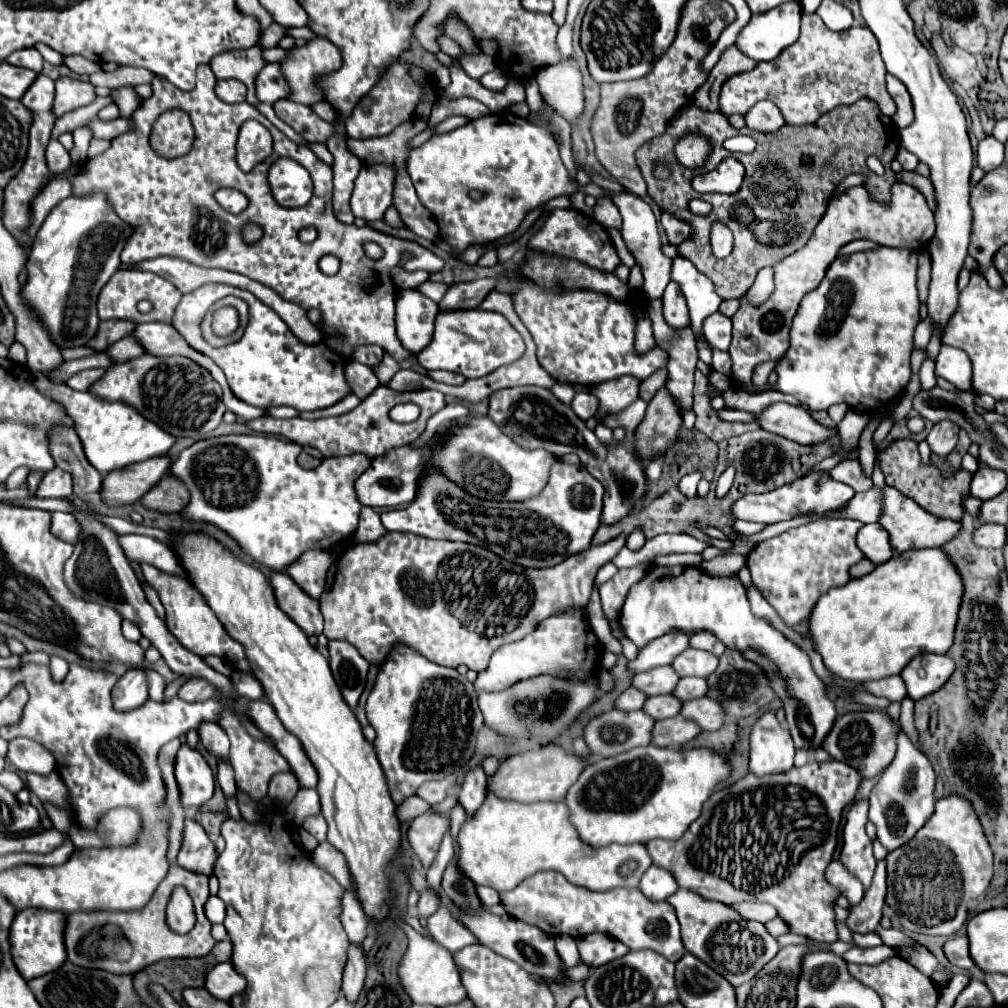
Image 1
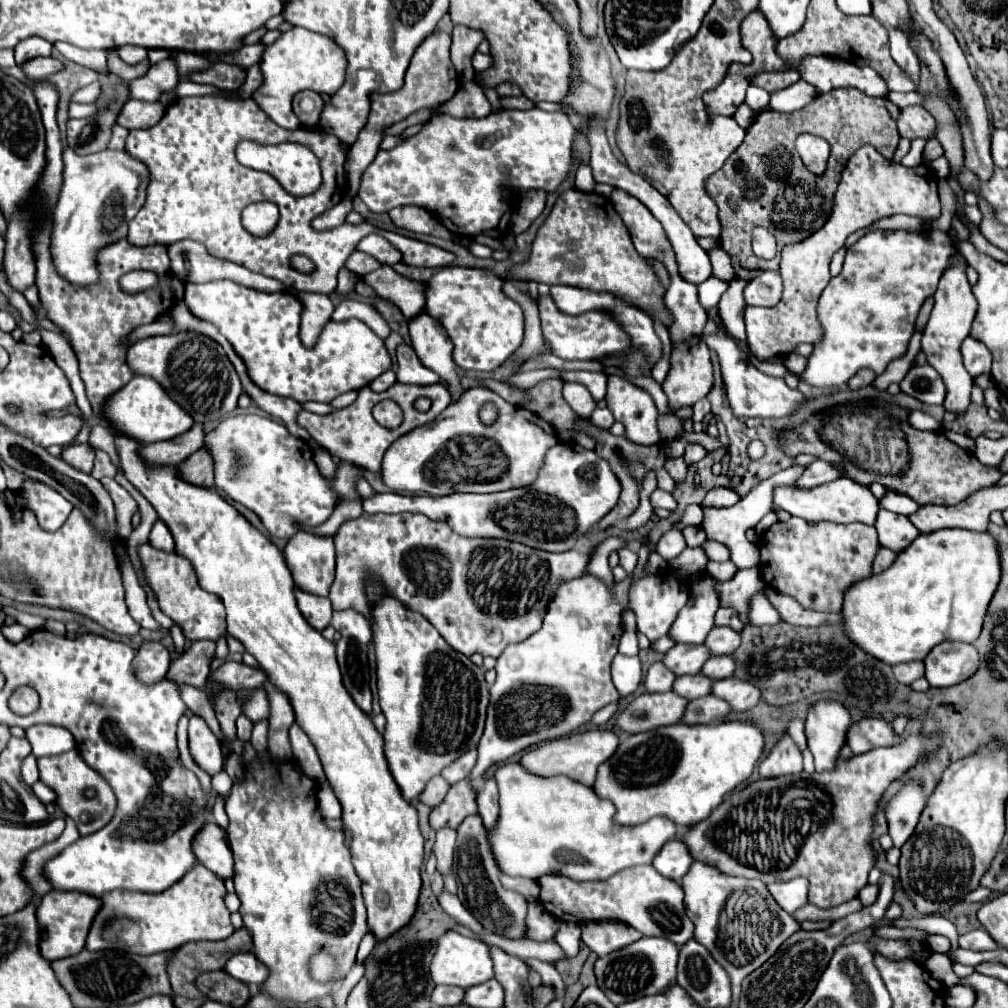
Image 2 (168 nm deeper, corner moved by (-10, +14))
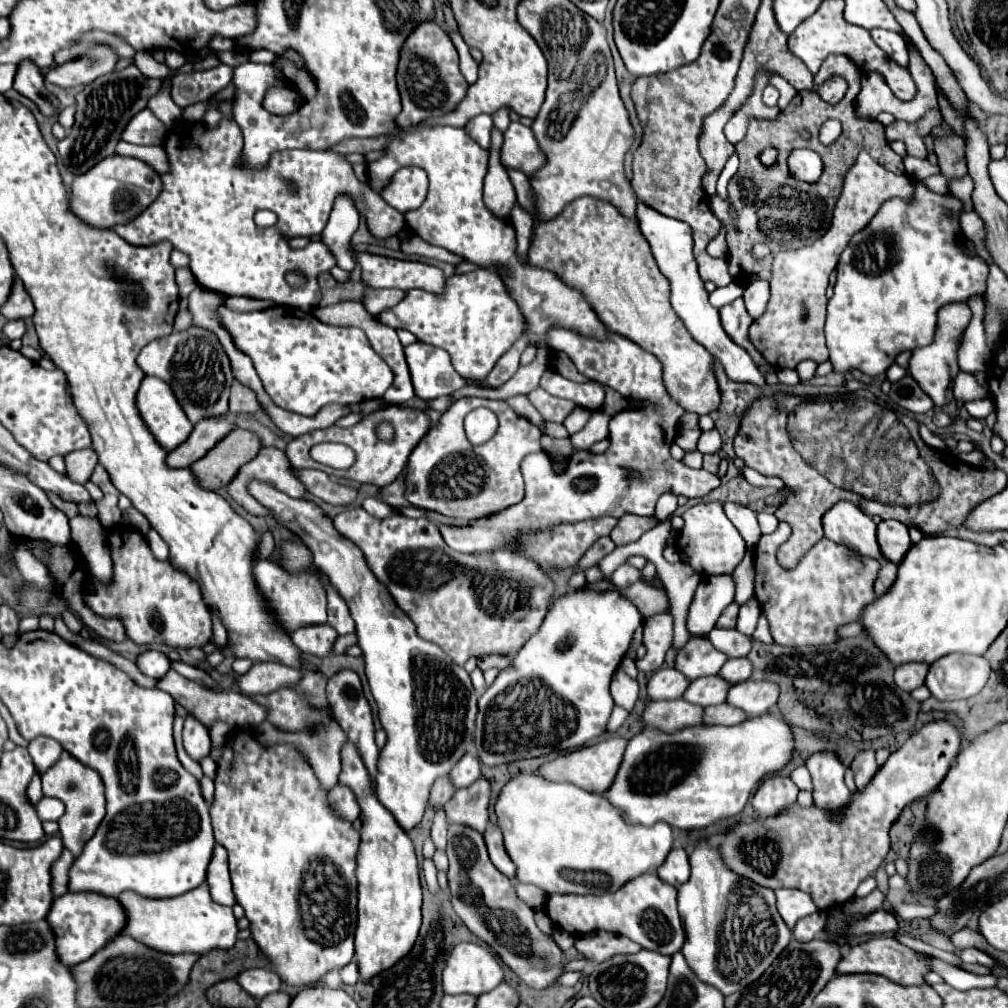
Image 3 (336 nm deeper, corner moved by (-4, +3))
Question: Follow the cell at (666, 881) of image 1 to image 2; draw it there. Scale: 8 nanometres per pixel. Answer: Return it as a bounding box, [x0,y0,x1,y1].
[652,840,692,882]

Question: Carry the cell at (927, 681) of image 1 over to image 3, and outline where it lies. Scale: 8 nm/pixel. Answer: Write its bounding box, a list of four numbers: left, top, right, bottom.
[926,653,990,701]

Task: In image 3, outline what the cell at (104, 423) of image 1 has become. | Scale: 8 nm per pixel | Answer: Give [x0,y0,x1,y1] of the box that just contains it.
[138,377,194,451]

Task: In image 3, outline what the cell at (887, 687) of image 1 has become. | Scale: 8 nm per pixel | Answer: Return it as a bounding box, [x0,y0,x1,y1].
[894,663,930,693]

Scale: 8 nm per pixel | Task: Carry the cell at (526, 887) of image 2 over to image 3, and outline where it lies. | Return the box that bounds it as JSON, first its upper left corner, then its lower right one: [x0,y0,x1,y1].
[516,883,548,909]

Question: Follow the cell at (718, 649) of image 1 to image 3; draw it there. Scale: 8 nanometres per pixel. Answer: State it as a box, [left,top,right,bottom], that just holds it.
[716,603,740,629]

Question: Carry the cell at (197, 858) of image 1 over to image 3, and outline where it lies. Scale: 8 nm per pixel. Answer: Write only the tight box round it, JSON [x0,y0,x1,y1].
[206,845,236,907]

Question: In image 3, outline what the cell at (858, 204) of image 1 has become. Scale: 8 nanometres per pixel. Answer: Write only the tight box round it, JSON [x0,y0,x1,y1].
[750,151,914,369]

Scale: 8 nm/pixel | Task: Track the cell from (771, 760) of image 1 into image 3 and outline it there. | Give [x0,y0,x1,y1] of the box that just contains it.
[752,777,798,817]

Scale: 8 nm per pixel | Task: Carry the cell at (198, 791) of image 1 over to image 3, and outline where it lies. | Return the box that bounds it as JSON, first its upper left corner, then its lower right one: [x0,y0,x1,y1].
[182,713,210,761]

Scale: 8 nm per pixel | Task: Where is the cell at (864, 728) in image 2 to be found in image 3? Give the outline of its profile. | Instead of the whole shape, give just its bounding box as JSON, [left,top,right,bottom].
[850,749,878,791]

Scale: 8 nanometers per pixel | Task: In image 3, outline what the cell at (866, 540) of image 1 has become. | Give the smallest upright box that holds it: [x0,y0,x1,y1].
[878,521,912,565]

